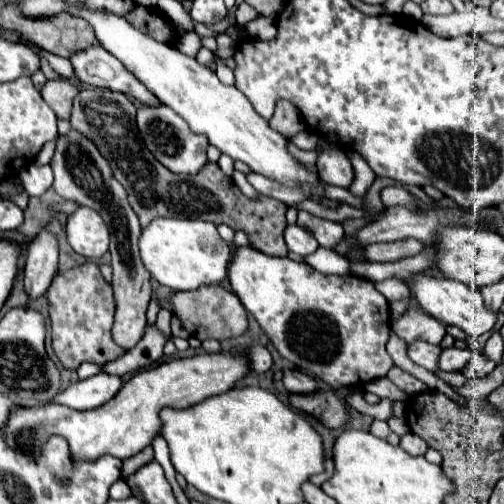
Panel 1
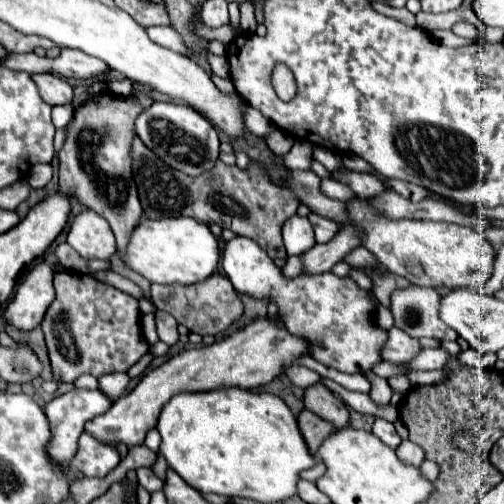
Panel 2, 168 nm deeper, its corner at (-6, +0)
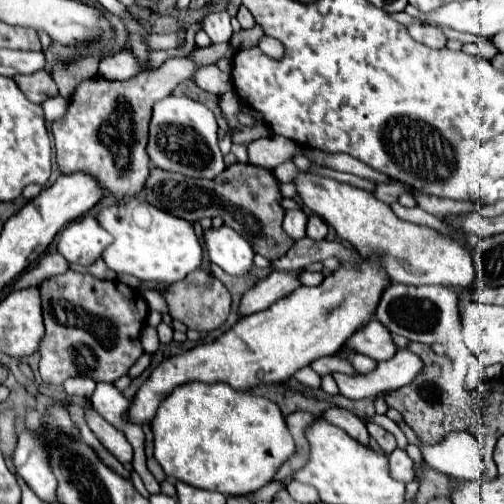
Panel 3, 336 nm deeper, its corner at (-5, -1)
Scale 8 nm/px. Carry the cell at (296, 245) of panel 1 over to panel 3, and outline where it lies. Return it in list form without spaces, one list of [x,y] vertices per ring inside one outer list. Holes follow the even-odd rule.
[[[289,209],[283,219],[283,231],[291,239],[303,239],[305,237],[305,225],[307,225],[307,215],[301,209]]]

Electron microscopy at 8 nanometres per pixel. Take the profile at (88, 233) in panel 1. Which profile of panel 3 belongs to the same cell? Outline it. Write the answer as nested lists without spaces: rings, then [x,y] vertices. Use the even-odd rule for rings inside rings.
[[[85,215],[65,225],[57,235],[57,253],[61,253],[69,263],[91,265],[101,257],[109,241],[109,233],[105,233],[97,219],[93,215]]]

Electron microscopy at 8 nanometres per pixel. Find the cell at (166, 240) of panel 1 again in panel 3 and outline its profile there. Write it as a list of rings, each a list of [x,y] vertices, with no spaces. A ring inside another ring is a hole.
[[[127,199],[109,205],[97,213],[99,225],[113,235],[113,243],[103,251],[103,261],[115,273],[135,275],[141,281],[181,281],[187,273],[201,267],[203,247],[193,231],[193,225],[185,219],[169,215],[143,199]]]

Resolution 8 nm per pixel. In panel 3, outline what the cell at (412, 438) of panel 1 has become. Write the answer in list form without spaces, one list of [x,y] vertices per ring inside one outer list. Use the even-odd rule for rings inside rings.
[[[395,449],[387,459],[389,459],[389,475],[395,481],[401,481],[401,483],[413,481],[413,461],[403,449]]]

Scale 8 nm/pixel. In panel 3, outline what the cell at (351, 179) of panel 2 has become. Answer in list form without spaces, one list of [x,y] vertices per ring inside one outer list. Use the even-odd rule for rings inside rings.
[[[391,183],[391,185],[377,185],[377,189],[375,189],[375,197],[377,197],[379,201],[383,201],[383,203],[391,205],[391,203],[395,203],[395,201],[397,201],[397,197],[399,197],[403,191],[405,191],[405,189],[403,189],[399,183]]]

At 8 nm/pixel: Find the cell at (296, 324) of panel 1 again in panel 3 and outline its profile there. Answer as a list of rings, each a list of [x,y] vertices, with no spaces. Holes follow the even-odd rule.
[[[227,225],[219,229],[205,229],[203,231],[205,249],[211,263],[219,265],[229,275],[247,275],[253,265],[253,249],[251,245]]]

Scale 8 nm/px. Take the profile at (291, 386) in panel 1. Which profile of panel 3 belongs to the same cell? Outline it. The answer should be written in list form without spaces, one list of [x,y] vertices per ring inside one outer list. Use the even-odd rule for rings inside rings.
[[[333,407],[333,409],[325,411],[325,413],[323,413],[323,417],[325,417],[329,423],[333,423],[333,425],[341,427],[343,431],[347,431],[347,433],[349,433],[353,439],[357,439],[359,443],[363,443],[363,445],[367,445],[367,447],[371,445],[371,441],[369,441],[369,433],[367,433],[365,423],[363,423],[357,415],[353,415],[351,411]]]

